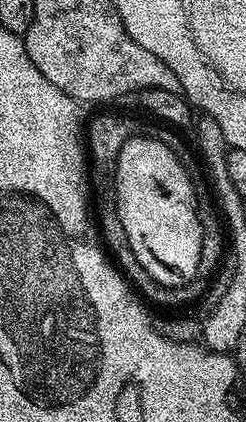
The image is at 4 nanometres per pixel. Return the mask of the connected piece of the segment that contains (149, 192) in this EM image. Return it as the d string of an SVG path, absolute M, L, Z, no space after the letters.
M140 135L129 138L123 145L122 151L119 152L112 179L113 186L117 192L119 223L123 223L123 231L127 235L127 243L131 243L131 251L135 251L135 259L139 259L139 263L143 263L145 276L150 277L156 285L162 285L164 289L177 289L180 285L185 285L189 281L193 281L195 279L195 271L201 262L201 238L203 236L203 225L199 220L199 209L197 213L199 197L194 193L194 186L191 183L191 179L188 177L187 171L176 157L174 151L171 151L170 147L164 146L163 143L155 138L142 137Z

